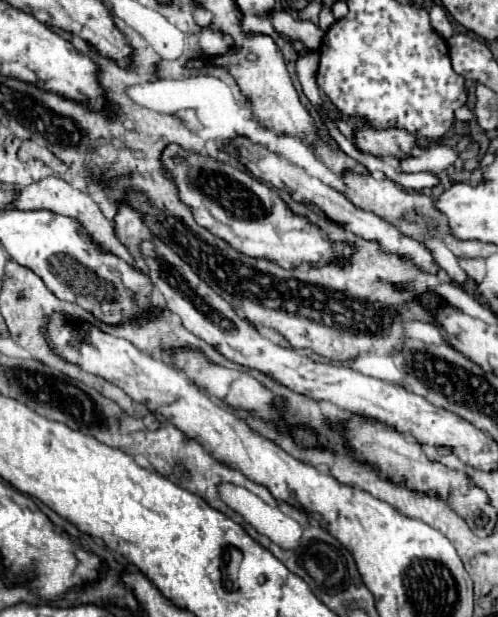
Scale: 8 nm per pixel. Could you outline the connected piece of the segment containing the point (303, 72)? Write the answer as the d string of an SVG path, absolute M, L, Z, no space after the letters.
M309 50L309 52L299 52L295 70L297 70L297 78L301 82L301 88L305 92L305 96L311 100L313 106L317 106L321 110L321 116L325 118L325 108L321 108L321 98L319 98L319 88L315 84L315 72L317 72L317 64L319 64L319 54L317 50Z

